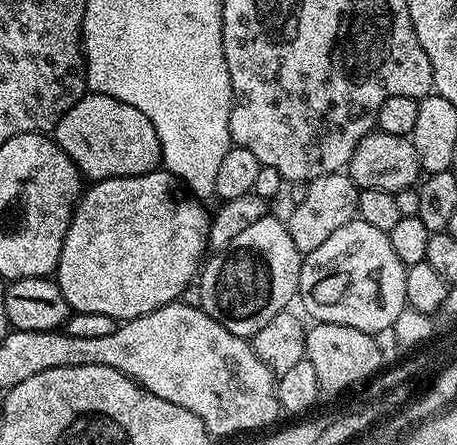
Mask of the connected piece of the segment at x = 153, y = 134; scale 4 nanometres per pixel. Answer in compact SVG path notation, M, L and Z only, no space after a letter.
M85 93L58 120L54 141L88 180L149 174L161 165L160 141L154 124L138 108L105 94Z

